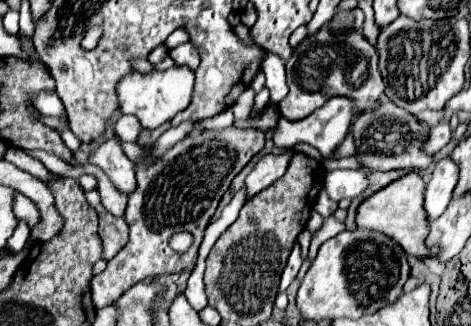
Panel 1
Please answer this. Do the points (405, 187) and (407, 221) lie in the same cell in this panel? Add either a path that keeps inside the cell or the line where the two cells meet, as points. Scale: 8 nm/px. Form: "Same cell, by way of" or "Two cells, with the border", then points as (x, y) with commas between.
Same cell, by way of (411, 204)

